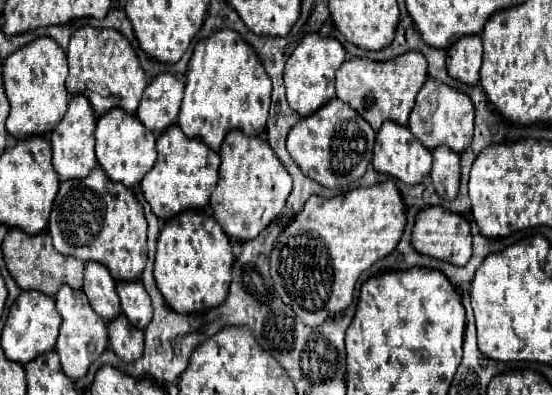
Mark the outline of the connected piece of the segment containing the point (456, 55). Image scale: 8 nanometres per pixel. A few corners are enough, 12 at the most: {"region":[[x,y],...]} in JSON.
{"region":[[463,36],[447,50],[447,72],[479,84],[483,44]]}

